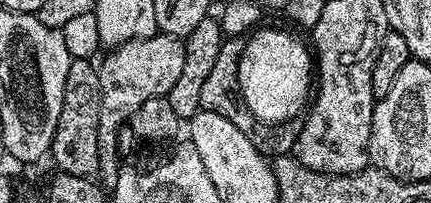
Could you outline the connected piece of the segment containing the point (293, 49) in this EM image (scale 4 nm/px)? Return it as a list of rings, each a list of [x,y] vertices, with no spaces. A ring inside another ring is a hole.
[[[258,28],[244,42],[238,63],[240,95],[258,122],[278,125],[298,118],[308,104],[313,85],[313,57],[293,35],[279,29]]]

